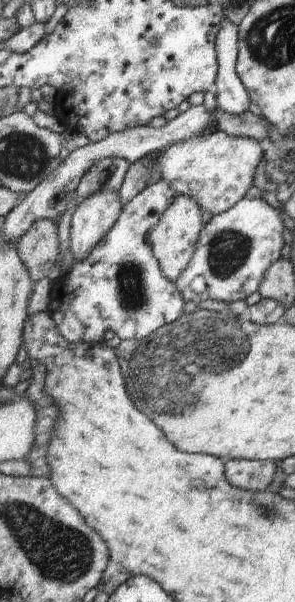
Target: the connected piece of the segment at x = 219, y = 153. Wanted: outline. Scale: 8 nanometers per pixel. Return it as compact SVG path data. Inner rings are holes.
M212 129L167 146L155 155L154 167L159 167L161 178L168 182L173 190L195 199L203 212L211 212L215 216L235 206L253 186L253 177L257 172L257 165L263 160L265 147L266 145L257 139L234 137L225 131Z

